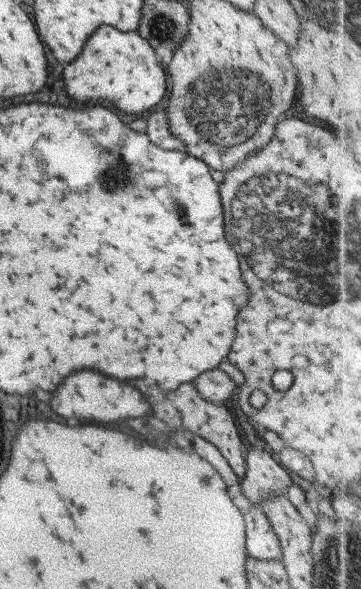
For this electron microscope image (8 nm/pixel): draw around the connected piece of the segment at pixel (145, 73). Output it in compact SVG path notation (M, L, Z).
M100 26L88 36L82 52L62 70L62 82L74 100L86 102L108 98L110 104L126 114L152 108L166 92L164 72L148 42L136 32L118 32L112 26Z

